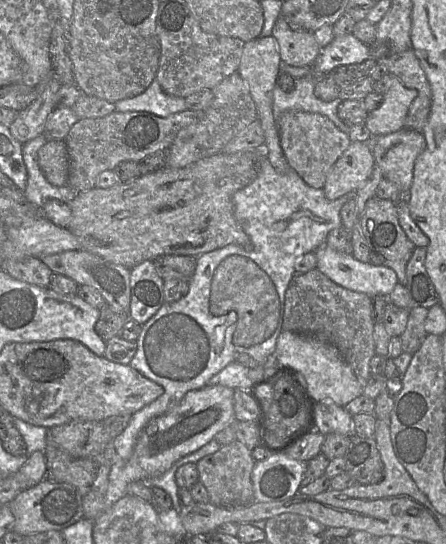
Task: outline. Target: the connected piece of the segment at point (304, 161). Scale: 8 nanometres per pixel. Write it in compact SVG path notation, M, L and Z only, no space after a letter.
M290 110L276 120L280 145L291 169L312 188L322 189L336 161L350 146L350 138L326 116L318 113Z

